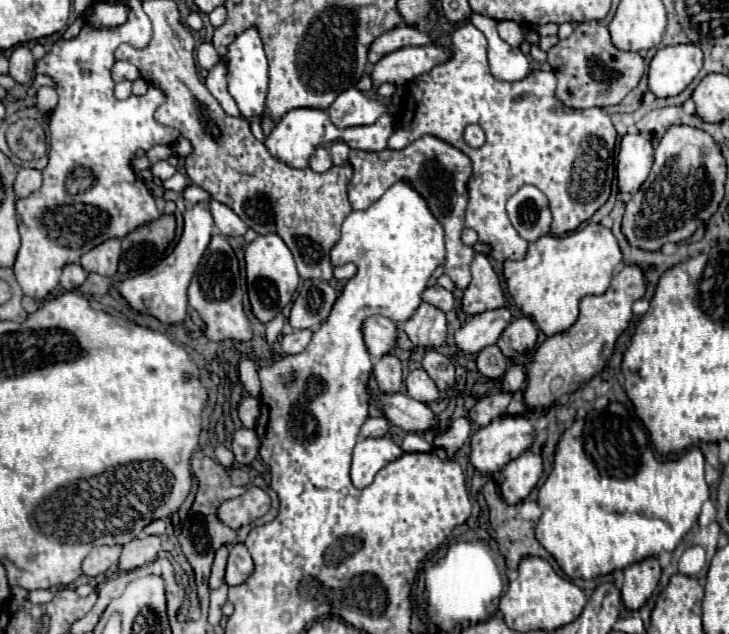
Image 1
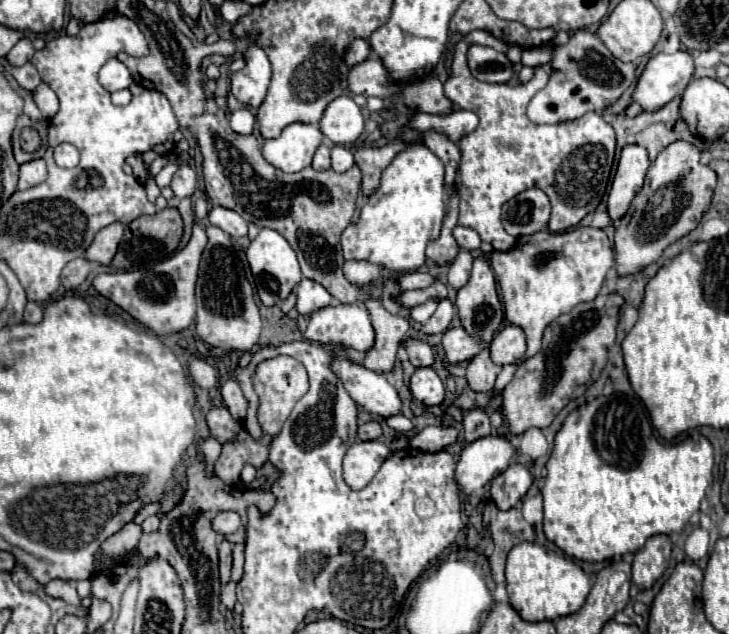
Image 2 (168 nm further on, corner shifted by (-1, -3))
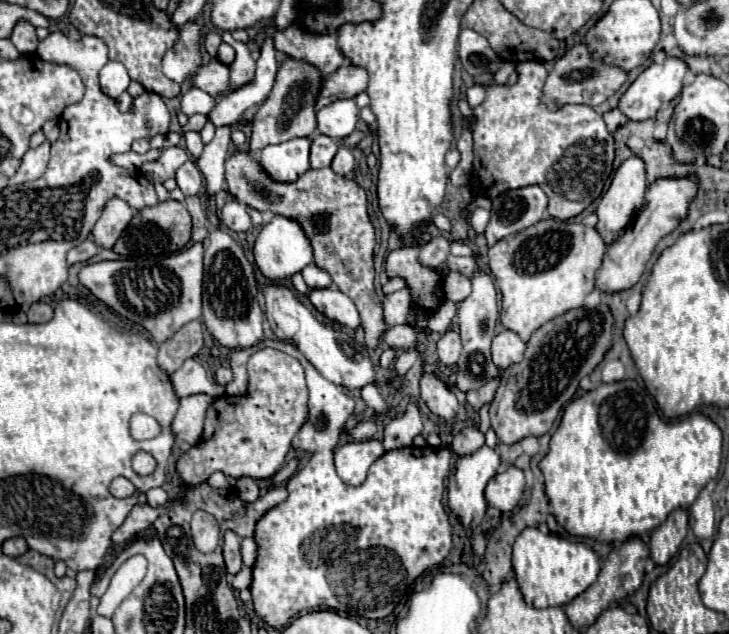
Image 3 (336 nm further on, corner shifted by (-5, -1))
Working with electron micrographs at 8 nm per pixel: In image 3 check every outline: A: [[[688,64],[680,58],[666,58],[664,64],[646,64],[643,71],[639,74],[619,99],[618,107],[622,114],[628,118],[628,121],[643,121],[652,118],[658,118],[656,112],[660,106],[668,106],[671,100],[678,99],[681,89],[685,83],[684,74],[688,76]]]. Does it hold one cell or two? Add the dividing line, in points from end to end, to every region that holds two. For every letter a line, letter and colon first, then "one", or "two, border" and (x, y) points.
A: one

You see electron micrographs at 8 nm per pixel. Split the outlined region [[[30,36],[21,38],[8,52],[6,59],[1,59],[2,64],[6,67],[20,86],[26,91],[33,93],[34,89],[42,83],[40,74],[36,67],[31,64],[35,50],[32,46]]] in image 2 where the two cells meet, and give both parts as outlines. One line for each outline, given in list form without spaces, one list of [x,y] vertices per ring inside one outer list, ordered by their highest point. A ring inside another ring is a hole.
[[[30,36],[23,37],[10,49],[5,59],[9,66],[19,67],[31,63],[35,54],[31,40]]]
[[[1,59],[1,61],[2,64],[4,64],[4,67],[6,67],[6,69],[13,74],[20,86],[23,89],[26,89],[26,91],[33,93],[34,89],[42,83],[41,76],[38,74],[36,67],[33,66],[33,64],[28,63],[24,64],[24,66],[14,67],[9,66],[8,61],[5,59]]]

